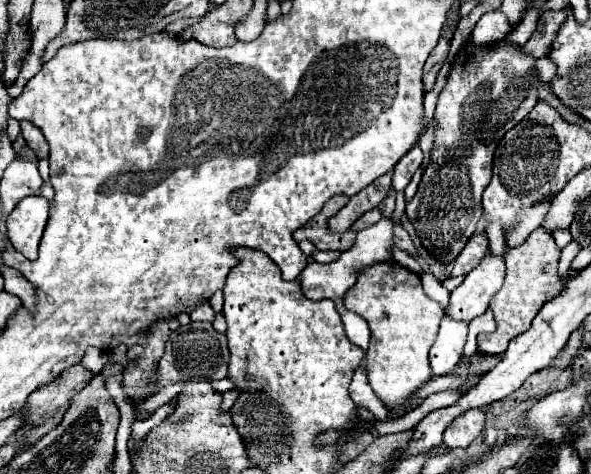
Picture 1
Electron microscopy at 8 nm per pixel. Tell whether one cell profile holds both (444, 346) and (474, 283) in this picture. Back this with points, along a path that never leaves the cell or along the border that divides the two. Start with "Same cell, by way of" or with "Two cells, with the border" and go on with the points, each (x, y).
Two cells, with the border (447, 312), (454, 319), (459, 319), (465, 321), (466, 323), (469, 323)

